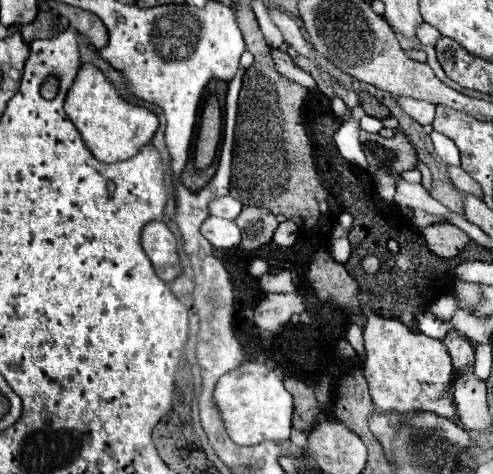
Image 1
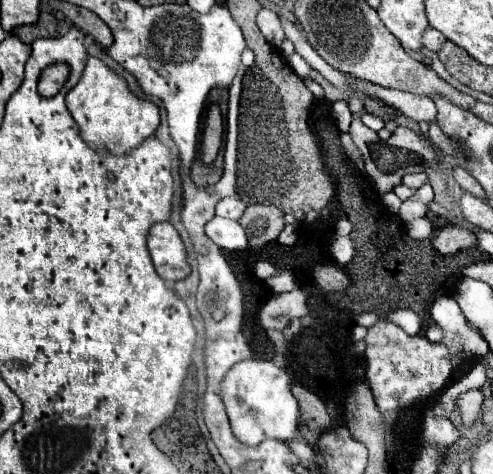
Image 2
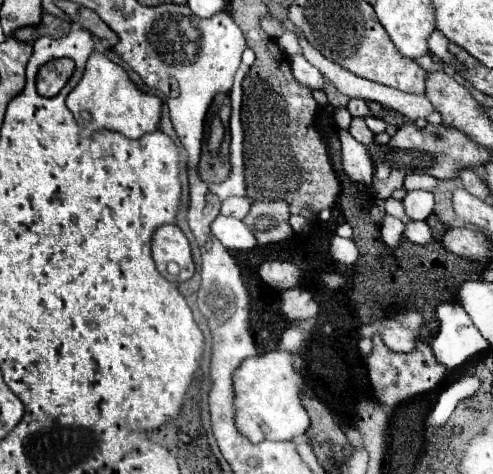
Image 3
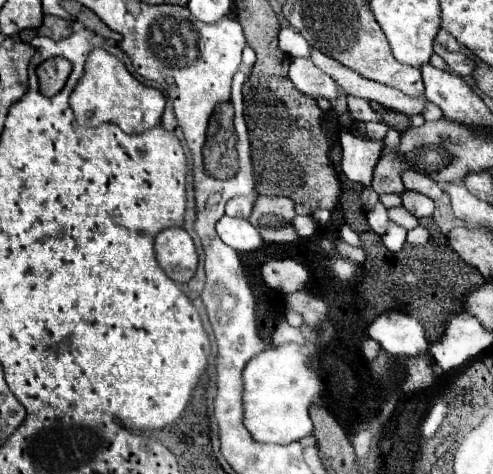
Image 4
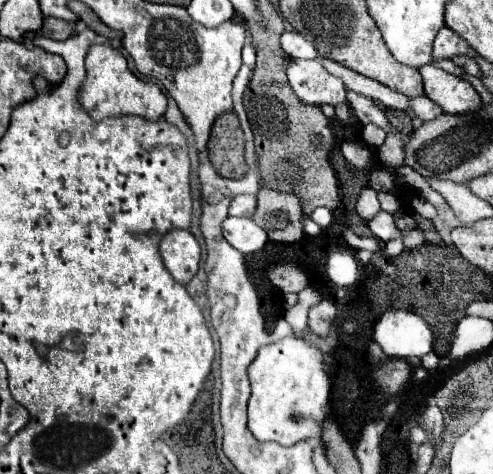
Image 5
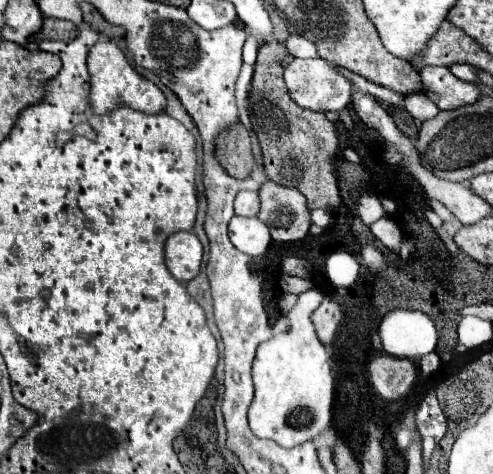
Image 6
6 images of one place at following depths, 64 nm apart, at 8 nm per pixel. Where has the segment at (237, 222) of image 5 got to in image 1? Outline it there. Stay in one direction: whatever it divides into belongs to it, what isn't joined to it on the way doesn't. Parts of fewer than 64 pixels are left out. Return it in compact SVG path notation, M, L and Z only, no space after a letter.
M210 216L204 224L202 224L202 234L206 236L206 240L214 246L214 248L222 248L222 250L230 250L230 248L238 248L240 240L242 240L242 232L236 226L236 222L226 220L226 218L216 218Z

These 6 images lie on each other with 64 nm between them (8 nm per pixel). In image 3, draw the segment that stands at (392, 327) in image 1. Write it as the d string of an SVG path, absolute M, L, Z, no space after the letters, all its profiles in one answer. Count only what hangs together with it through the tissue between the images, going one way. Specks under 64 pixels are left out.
M374 336L372 342L374 342L374 350L366 358L366 362L368 362L368 376L370 376L370 382L374 384L374 394L380 404L394 406L414 394L428 392L428 390L436 388L446 374L446 368L442 364L438 364L438 360L434 358L434 354L426 342L418 342L416 350L410 354L398 354L398 352L388 350L384 346L384 342L380 340L380 336Z

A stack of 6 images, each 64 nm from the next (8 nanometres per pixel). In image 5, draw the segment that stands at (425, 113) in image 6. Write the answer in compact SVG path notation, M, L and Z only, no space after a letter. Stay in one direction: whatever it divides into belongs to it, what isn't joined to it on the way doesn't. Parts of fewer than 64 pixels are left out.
M424 94L410 98L410 108L412 108L414 116L418 116L420 120L432 120L434 116L442 114L442 110L432 100L428 100Z

